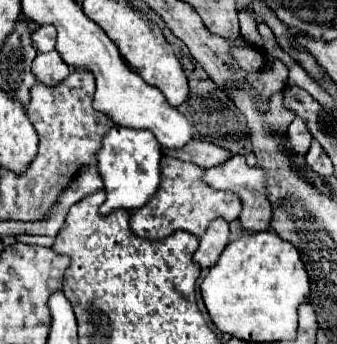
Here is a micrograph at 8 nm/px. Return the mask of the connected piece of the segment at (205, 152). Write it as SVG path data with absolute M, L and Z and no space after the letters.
M193 139L193 143L187 143L181 151L165 151L165 155L195 163L199 167L217 167L221 163L225 163L231 157L231 151L215 145L215 143L207 143L203 139Z

